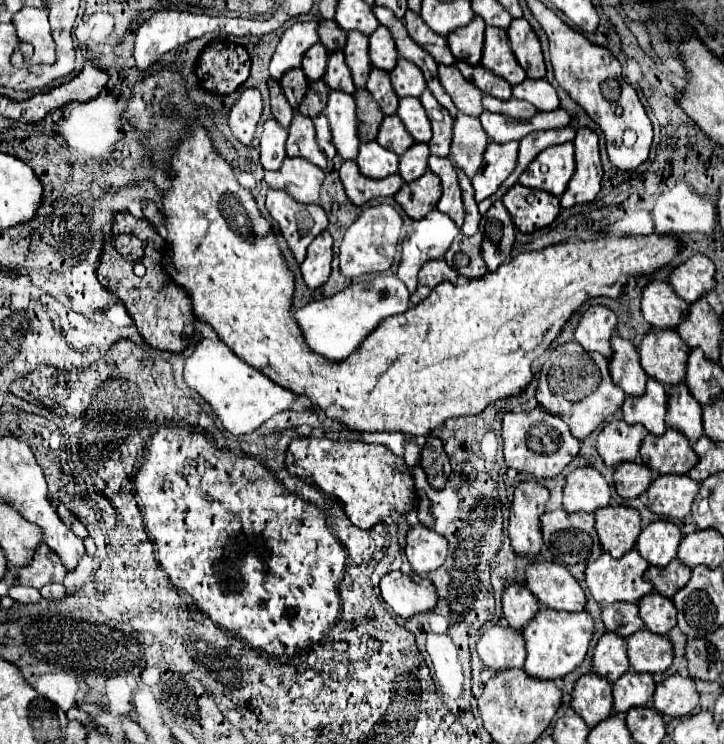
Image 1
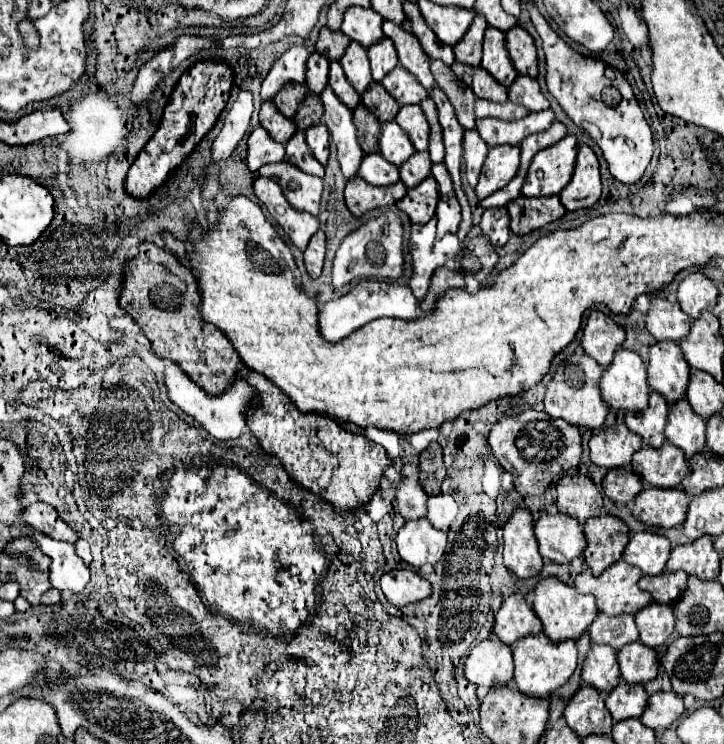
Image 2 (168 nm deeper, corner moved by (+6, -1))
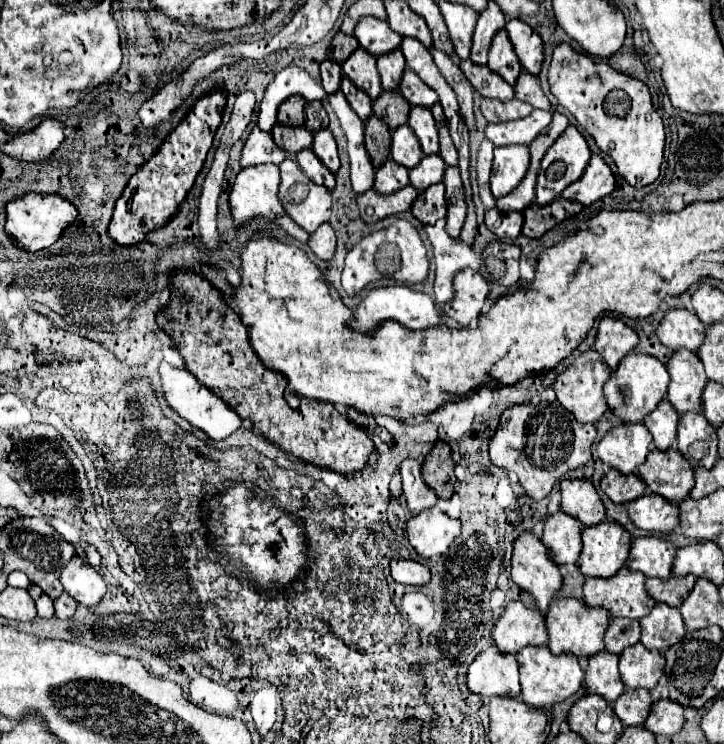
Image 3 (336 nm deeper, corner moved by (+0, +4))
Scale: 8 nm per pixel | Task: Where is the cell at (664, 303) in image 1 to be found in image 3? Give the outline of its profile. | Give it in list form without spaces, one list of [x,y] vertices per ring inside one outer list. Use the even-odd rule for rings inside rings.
[[[684,308],[670,310],[656,330],[658,340],[672,350],[692,350],[696,352],[704,340],[704,324],[700,318]]]

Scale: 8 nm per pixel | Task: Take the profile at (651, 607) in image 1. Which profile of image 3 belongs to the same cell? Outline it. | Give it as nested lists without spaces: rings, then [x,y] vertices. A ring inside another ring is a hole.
[[[656,604],[650,616],[640,620],[640,626],[642,626],[640,642],[650,650],[654,648],[660,652],[678,644],[686,634],[684,620],[678,614],[678,608],[672,608],[668,604]]]

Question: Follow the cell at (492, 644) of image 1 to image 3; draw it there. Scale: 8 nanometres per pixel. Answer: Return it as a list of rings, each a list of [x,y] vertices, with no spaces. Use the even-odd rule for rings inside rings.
[[[496,646],[480,652],[468,668],[468,688],[480,696],[520,696],[520,682],[518,682],[518,662],[514,654],[502,654]]]

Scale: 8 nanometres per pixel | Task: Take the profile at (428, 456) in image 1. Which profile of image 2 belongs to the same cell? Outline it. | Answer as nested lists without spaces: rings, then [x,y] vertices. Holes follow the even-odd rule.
[[[430,443],[420,455],[420,485],[428,495],[438,495],[444,477],[446,467],[442,461],[442,447],[438,443]]]

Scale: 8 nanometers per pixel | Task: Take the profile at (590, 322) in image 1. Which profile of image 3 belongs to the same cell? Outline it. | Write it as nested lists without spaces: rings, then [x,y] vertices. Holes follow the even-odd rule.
[[[606,316],[600,320],[594,348],[612,370],[618,368],[618,362],[628,352],[632,352],[636,344],[638,344],[636,332],[632,328],[628,328],[620,318]]]

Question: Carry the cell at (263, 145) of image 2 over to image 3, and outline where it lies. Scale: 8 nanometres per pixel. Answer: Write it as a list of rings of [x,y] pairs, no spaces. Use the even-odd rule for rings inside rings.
[[[258,126],[250,132],[244,150],[242,150],[242,166],[256,166],[256,164],[280,164],[286,158],[286,152],[276,146],[270,132],[262,132]]]

